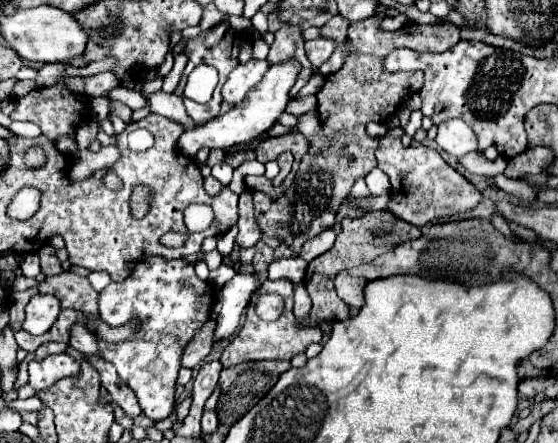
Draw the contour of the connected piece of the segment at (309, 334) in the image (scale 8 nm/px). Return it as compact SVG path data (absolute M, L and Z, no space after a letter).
M287 278L277 280L277 294L283 298L285 310L273 322L265 322L265 320L261 320L257 316L257 312L255 312L257 296L253 298L253 302L247 308L245 322L243 322L241 330L237 332L235 338L231 338L231 342L227 344L227 348L221 354L223 368L235 366L235 364L245 364L245 362L251 362L251 360L291 360L293 356L303 354L311 342L321 342L323 334L321 334L319 328L307 328L305 330L305 328L299 328L299 324L295 320L295 314L293 314L293 284L291 284L291 280L287 280Z

